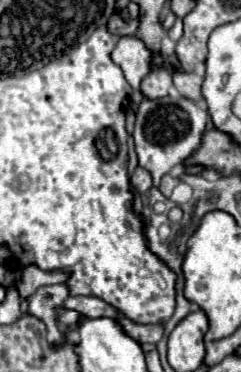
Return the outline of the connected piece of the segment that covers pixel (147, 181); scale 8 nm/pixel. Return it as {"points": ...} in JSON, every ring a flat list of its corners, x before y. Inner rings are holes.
{"points":[[136,167,136,169,134,169,130,181,132,181,132,187,134,187,138,193,146,193,146,191,152,187,152,175,150,175,146,169,142,169,142,167]]}

